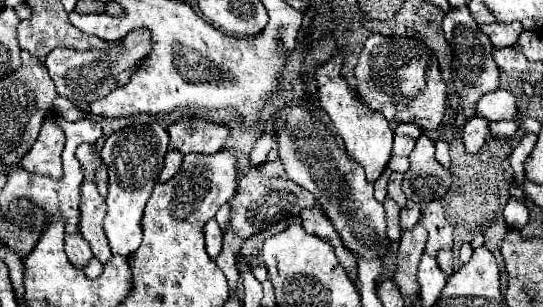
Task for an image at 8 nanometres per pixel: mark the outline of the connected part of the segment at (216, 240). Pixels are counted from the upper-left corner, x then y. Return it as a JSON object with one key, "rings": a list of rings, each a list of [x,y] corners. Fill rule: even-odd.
{"rings":[[[210,220],[204,226],[204,236],[206,236],[206,252],[210,258],[218,258],[218,254],[222,252],[222,230],[218,228],[218,224],[214,220]]]}

